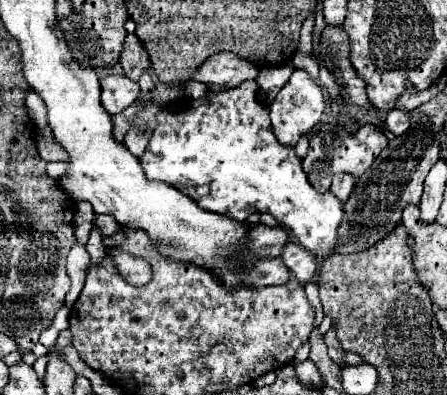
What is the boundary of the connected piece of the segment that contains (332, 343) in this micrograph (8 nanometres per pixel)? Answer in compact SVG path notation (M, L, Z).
M334 326L328 330L324 337L324 342L327 346L328 356L341 367L347 367L348 364L342 361L346 352L343 350L340 342L336 337L336 330Z

